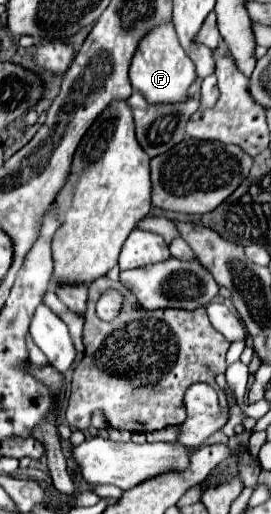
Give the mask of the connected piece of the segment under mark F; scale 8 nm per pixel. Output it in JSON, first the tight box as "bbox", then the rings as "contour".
{"bbox":[130,21,196,103],"contour":[[[172,21],[160,23],[152,27],[138,43],[136,53],[130,63],[130,83],[138,89],[150,103],[176,103],[186,99],[188,87],[194,83],[196,73],[192,59],[184,53],[182,45],[178,43],[176,31]]]}

